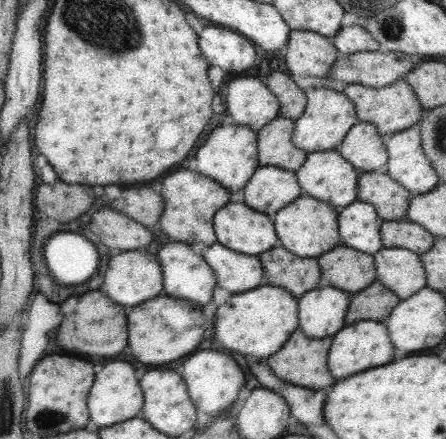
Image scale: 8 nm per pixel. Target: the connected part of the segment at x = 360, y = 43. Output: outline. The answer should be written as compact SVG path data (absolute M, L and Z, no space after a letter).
M357 24L341 27L331 41L337 52L344 55L381 49L380 44L365 30L365 27Z

